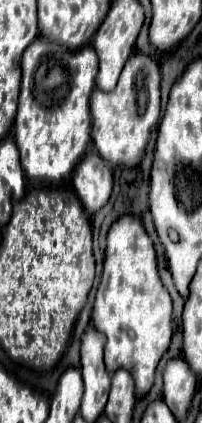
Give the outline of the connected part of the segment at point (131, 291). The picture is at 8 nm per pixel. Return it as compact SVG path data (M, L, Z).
M122 216L108 232L104 270L90 322L94 330L106 336L106 370L114 374L126 368L132 374L136 396L144 398L154 384L156 366L172 340L172 302L156 270L154 244L136 216Z

